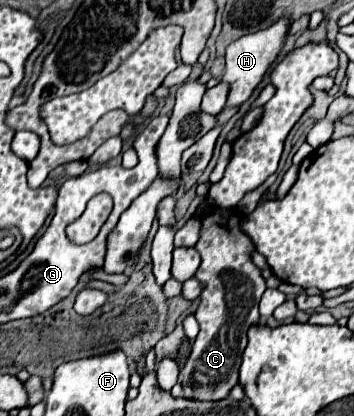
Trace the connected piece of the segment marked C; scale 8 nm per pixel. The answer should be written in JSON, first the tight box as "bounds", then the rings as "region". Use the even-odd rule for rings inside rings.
{"bounds":[180,208,266,400],"region":[[[212,208],[212,212],[202,218],[200,240],[194,246],[202,256],[202,264],[194,274],[204,286],[200,306],[196,310],[200,334],[192,344],[188,364],[180,370],[184,396],[188,398],[222,400],[228,396],[230,388],[238,384],[238,368],[246,348],[246,332],[260,320],[258,302],[266,290],[266,284],[262,270],[252,262],[256,246],[250,236],[240,230],[242,218],[244,216],[234,208]]]}

